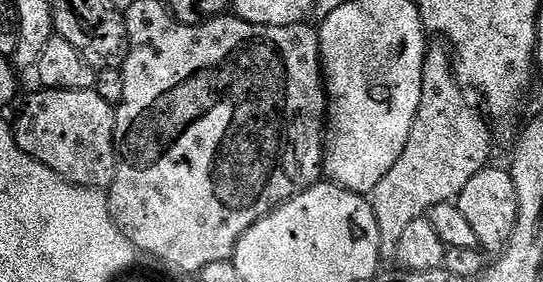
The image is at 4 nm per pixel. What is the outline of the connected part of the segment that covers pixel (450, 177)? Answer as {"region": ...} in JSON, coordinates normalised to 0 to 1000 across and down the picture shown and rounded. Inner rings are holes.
{"region":[[[788,167],[779,223],[775,362],[753,504],[746,504],[738,560],[724,574],[724,603],[694,645],[687,684],[698,897],[707,926],[727,922],[727,890],[753,787],[781,777],[794,738],[816,713],[836,713],[856,645],[899,592],[902,571],[897,564],[904,553],[904,454],[860,344],[862,316],[840,266],[832,188],[825,174],[823,184]]]}

